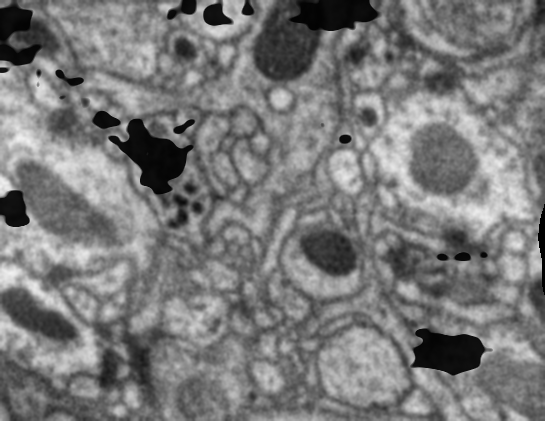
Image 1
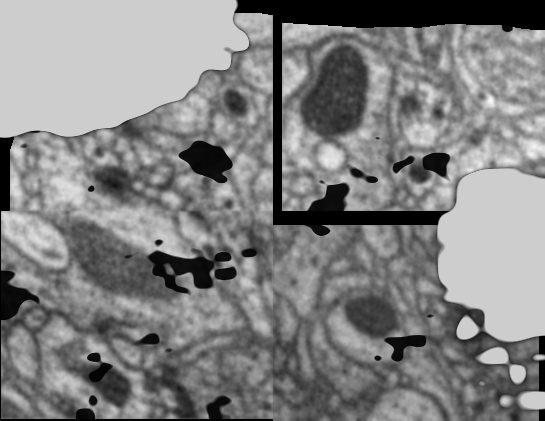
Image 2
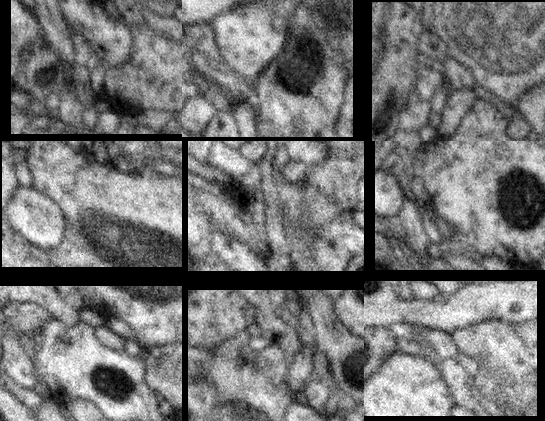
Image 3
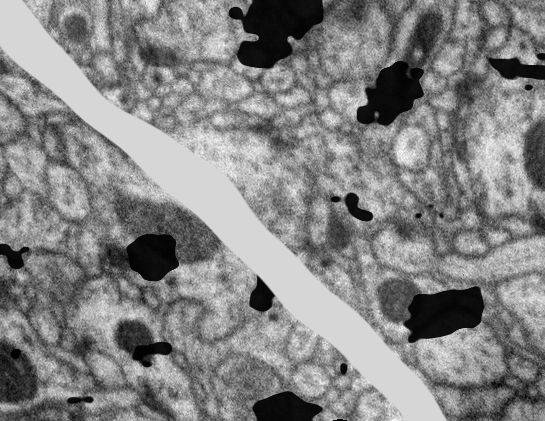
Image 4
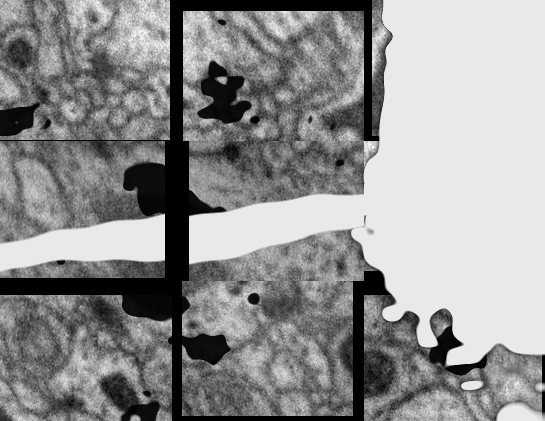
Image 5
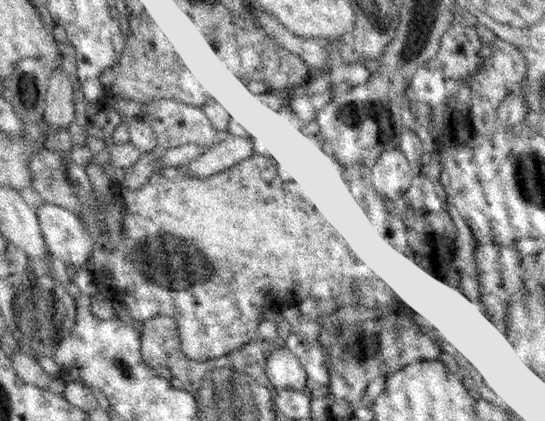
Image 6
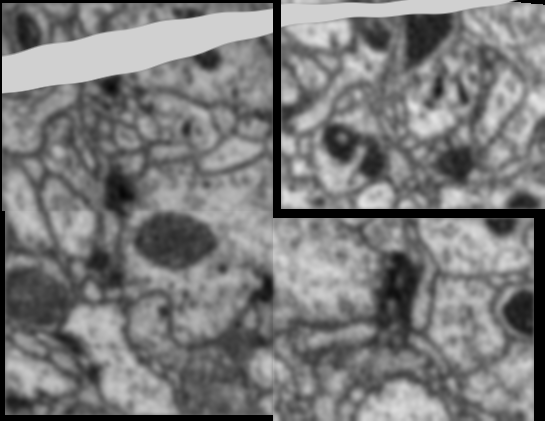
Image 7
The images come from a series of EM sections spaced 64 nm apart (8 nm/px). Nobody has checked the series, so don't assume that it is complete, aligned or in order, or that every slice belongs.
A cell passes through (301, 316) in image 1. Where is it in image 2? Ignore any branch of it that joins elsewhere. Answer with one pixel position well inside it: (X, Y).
(346, 102)

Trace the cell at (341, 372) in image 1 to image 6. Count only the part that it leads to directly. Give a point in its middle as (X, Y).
(426, 404)

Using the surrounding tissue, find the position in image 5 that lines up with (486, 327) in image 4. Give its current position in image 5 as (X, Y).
(460, 402)

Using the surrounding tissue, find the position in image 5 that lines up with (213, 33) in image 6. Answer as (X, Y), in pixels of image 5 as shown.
(199, 26)

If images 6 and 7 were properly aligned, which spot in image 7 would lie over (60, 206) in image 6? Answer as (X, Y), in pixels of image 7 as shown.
(57, 174)

